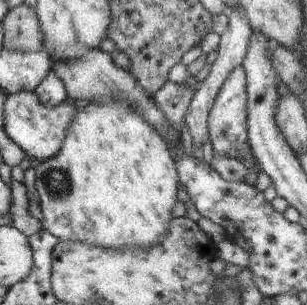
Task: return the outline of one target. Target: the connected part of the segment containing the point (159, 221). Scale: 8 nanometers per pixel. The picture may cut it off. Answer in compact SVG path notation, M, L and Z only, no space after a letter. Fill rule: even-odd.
M111 99L109 103L91 103L91 102L76 102L77 111L73 115L73 121L67 129L63 145L59 149L59 153L51 159L46 159L42 162L36 162L36 182L37 199L39 202L35 205L35 209L41 220L42 229L48 231L56 237L58 241L82 241L91 245L91 247L103 247L103 249L117 249L117 251L125 251L125 249L147 249L153 245L159 245L159 242L167 235L169 223L174 218L172 215L173 207L177 200L178 193L178 173L175 167L175 161L171 157L171 152L167 143L163 141L161 133L149 125L147 121L143 121L143 117L139 117L139 113L135 113L131 109L131 105L127 101L117 101Z

